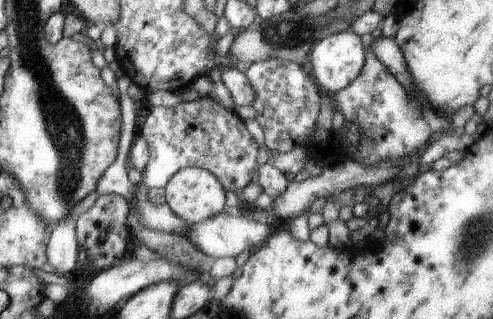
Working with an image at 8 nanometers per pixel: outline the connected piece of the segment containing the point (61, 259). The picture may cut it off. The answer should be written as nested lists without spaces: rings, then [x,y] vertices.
[[[93,191],[84,196],[60,220],[49,235],[46,255],[49,264],[54,266],[60,276],[72,276],[77,261],[78,240],[76,224],[80,216],[97,200],[97,192]]]

